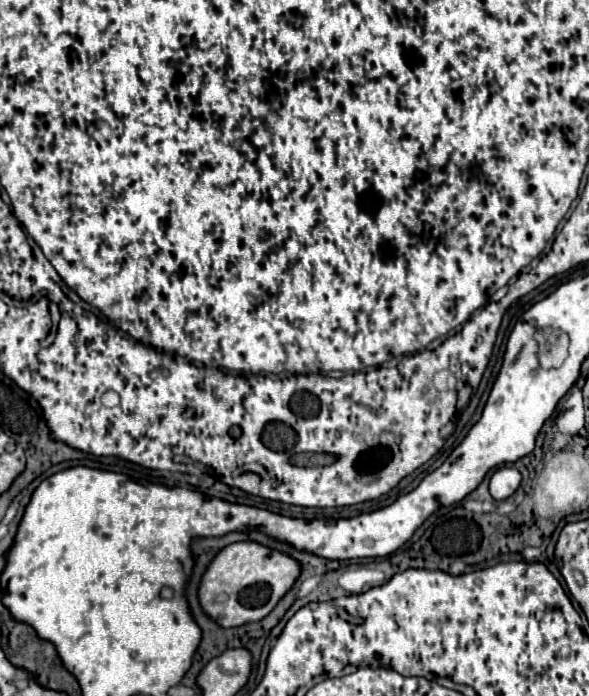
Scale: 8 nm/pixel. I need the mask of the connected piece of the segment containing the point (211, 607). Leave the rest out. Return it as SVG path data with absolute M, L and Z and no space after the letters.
M256 542L230 544L214 556L214 560L206 566L206 572L202 574L198 586L200 608L222 628L234 628L246 622L262 620L294 586L298 574L298 562L278 550L270 550Z

